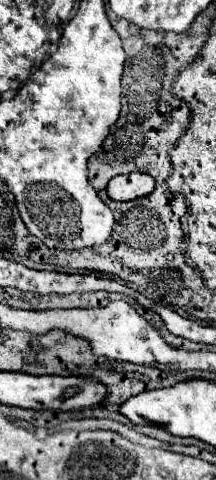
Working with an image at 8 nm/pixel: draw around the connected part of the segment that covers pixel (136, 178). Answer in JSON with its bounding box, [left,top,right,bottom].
[108,173,154,201]

